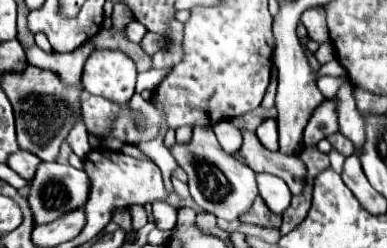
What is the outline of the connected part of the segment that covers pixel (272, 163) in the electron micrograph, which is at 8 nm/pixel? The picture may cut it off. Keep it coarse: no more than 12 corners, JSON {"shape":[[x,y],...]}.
{"shape":[[242,131],[240,157],[256,173],[272,173],[300,195],[306,165],[298,155],[268,151]]}

